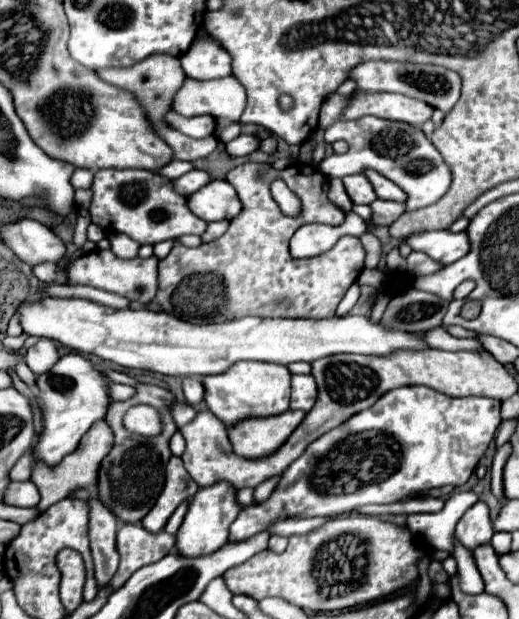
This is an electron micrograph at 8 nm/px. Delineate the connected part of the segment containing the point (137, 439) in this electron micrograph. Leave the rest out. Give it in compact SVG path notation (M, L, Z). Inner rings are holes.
M138 383L136 385L136 395L128 401L122 403L110 403L106 411L106 423L114 431L114 445L112 451L102 459L100 471L98 471L98 493L100 501L104 507L108 507L122 523L140 523L142 517L154 507L154 501L158 499L162 487L164 487L164 469L168 459L172 457L168 441L176 433L176 423L170 417L170 405L174 403L174 395L158 385L148 385L148 383ZM134 405L150 405L158 407L160 421L162 421L162 431L160 435L154 437L142 437L136 433L130 433L122 419L126 411Z

